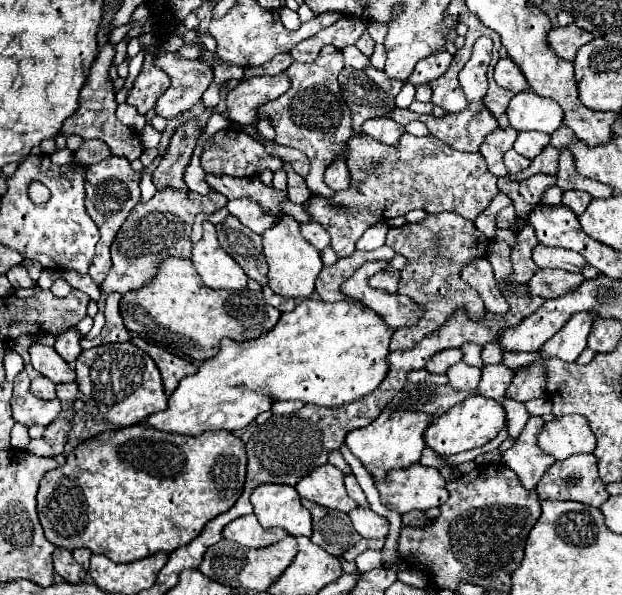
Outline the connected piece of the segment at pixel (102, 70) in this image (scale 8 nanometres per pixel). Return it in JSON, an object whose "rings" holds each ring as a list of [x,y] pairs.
{"rings":[[[106,42],[104,48],[102,48],[102,52],[98,54],[98,58],[94,60],[90,76],[88,76],[88,80],[86,80],[82,92],[80,92],[78,110],[66,120],[66,124],[64,124],[64,128],[62,128],[60,134],[64,134],[64,136],[78,134],[84,140],[88,140],[88,138],[104,140],[110,146],[110,152],[114,156],[124,156],[124,158],[128,158],[132,162],[132,160],[140,158],[140,154],[142,154],[142,142],[140,142],[140,138],[138,138],[136,132],[132,132],[128,126],[124,126],[116,118],[116,106],[118,106],[116,104],[116,92],[114,92],[114,82],[108,76],[108,68],[112,66],[114,54],[116,54],[116,48]]]}

